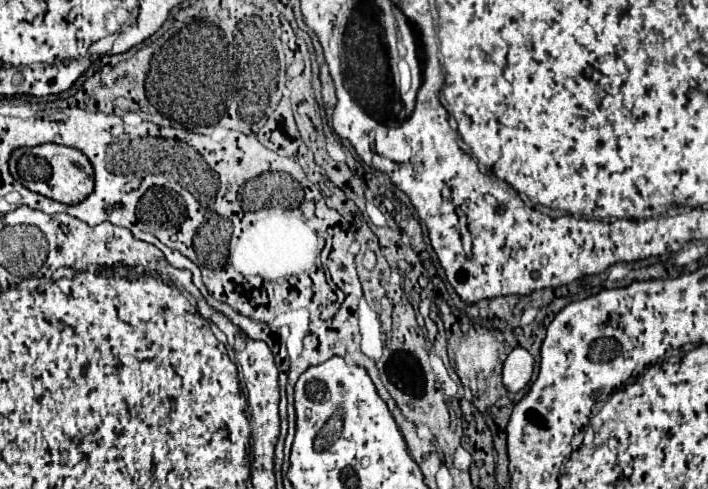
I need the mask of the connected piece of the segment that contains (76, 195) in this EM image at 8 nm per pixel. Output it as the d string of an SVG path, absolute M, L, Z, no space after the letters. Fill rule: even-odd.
M41 144L35 148L19 148L11 160L9 170L17 182L21 182L25 188L39 192L43 196L49 196L53 200L59 200L63 204L79 204L83 202L95 188L95 172L89 162L89 158L75 148L59 146L59 144ZM73 162L79 162L83 170L77 170Z

